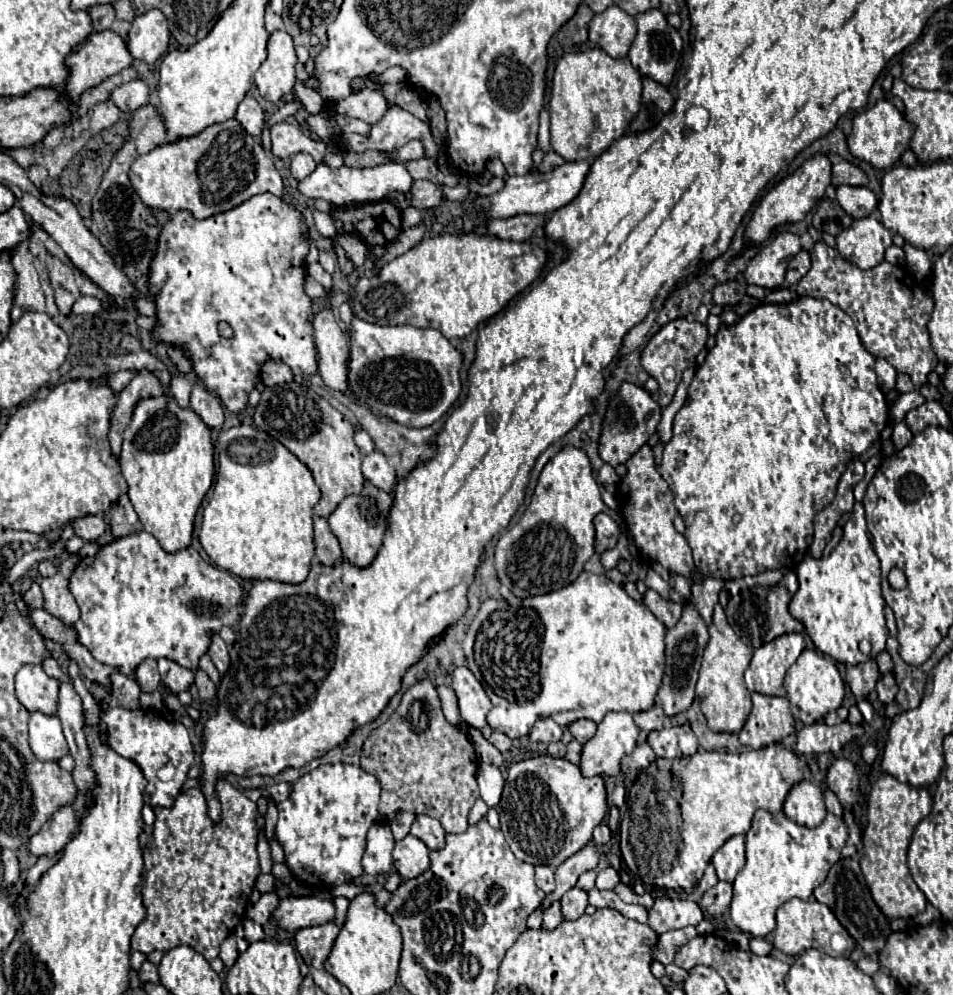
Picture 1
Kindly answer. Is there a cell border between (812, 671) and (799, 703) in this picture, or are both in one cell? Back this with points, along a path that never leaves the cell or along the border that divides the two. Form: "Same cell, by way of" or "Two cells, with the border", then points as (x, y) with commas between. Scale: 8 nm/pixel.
Same cell, by way of (802, 703)

